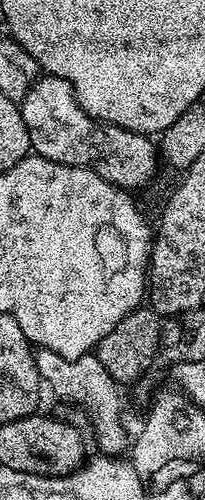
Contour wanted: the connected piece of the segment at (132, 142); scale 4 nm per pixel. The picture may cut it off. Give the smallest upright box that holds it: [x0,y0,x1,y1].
[19,75,158,190]

